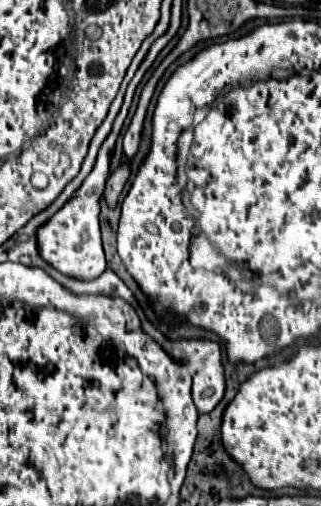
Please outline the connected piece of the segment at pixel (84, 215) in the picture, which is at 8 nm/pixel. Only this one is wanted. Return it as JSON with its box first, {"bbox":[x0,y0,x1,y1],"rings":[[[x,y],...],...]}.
{"bbox":[39,75,143,279],"rings":[[[137,75],[131,83],[129,83],[129,89],[127,89],[127,95],[125,95],[125,103],[123,103],[123,109],[121,113],[117,115],[115,119],[115,127],[113,131],[109,133],[109,137],[103,141],[101,149],[99,149],[99,155],[97,155],[97,163],[93,167],[93,171],[87,175],[87,179],[83,181],[83,185],[73,193],[73,197],[67,201],[67,205],[63,205],[63,209],[59,213],[55,213],[55,217],[51,217],[51,221],[47,221],[47,225],[43,225],[43,229],[39,229],[39,253],[41,257],[51,263],[55,269],[59,269],[61,273],[69,275],[69,277],[77,277],[77,279],[93,279],[93,277],[99,277],[103,271],[105,271],[105,255],[103,255],[103,247],[101,247],[101,231],[100,231],[100,204],[101,197],[103,197],[103,189],[105,189],[105,181],[109,177],[109,163],[111,163],[111,153],[115,149],[115,143],[117,143],[117,137],[121,133],[121,127],[123,127],[123,121],[127,117],[127,111],[129,111],[129,105],[131,105],[131,99],[135,95],[135,89],[139,85],[139,77],[143,75]]]}

